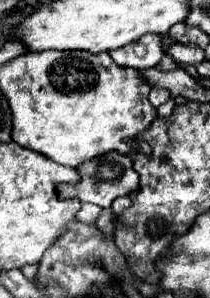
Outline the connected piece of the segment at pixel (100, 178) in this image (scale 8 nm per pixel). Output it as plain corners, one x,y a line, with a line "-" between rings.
109,152
79,168
79,184
61,184
57,190
61,198
73,196
81,202
93,202
101,208
109,208
115,198
127,196
135,190
133,184
137,184
137,180
125,180
125,172
133,172
131,158
121,156
119,152

